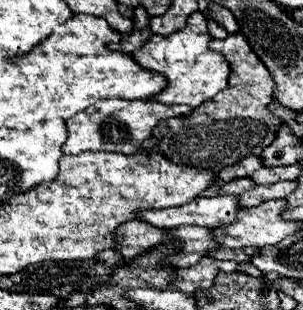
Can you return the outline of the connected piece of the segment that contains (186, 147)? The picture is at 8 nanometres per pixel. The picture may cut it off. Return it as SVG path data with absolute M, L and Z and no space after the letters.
M231 34L225 40L213 38L209 46L227 56L231 66L229 86L209 102L197 106L191 114L161 122L153 130L153 136L159 138L161 144L153 150L165 154L173 162L221 170L241 162L247 156L259 156L269 144L273 144L279 126L283 126L283 120L271 114L267 108L273 102L275 80L253 52L247 38L243 34Z

